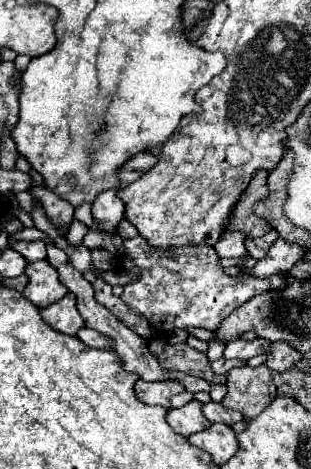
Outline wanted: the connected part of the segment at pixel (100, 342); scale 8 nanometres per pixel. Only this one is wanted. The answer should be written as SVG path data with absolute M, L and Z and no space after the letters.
M81 329L81 331L77 333L77 337L79 337L87 347L109 349L109 351L113 351L113 341L111 341L107 335L99 333L99 331L93 331L93 329Z

